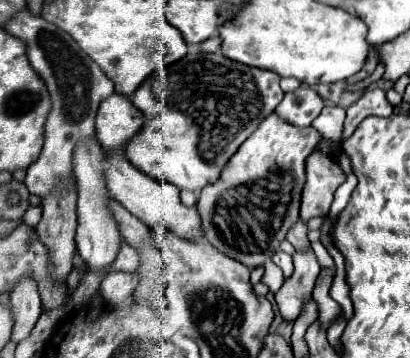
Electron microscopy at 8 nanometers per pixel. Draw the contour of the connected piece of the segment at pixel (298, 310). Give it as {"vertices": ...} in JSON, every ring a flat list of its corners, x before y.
{"vertices":[[312,250,306,254,296,252,292,260,294,260,292,276,286,278,282,288,274,294,278,310,282,318,288,322,294,322,302,314,304,304,312,300,312,290,320,274,320,266]]}

